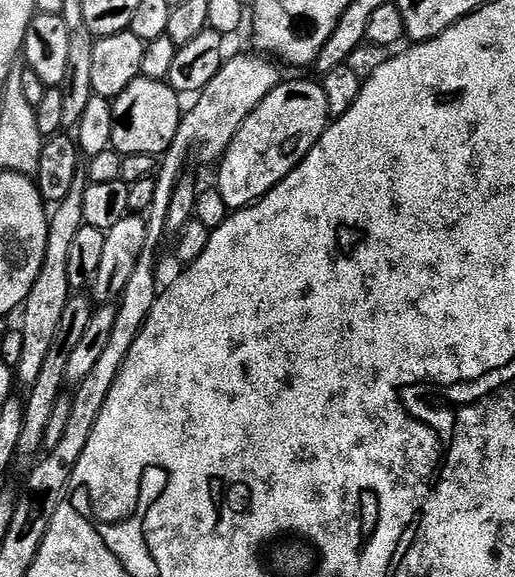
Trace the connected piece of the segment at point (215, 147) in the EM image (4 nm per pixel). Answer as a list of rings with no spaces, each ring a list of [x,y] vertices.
[[[260,53],[252,55],[236,55],[225,58],[218,69],[214,81],[206,85],[203,91],[195,96],[196,104],[183,112],[178,131],[174,141],[164,152],[158,163],[158,170],[154,178],[154,197],[151,198],[149,207],[142,214],[146,225],[146,241],[142,244],[142,253],[138,253],[138,261],[134,265],[134,273],[130,273],[130,281],[126,281],[124,291],[120,294],[117,306],[117,319],[122,319],[134,305],[144,305],[142,309],[142,322],[156,304],[158,286],[156,287],[156,254],[160,251],[160,238],[166,235],[166,217],[170,213],[170,197],[176,188],[176,182],[185,174],[188,158],[197,155],[202,162],[208,163],[219,160],[230,145],[230,141],[238,133],[246,117],[258,104],[269,95],[272,90],[282,82],[282,75],[275,67],[271,58]]]

